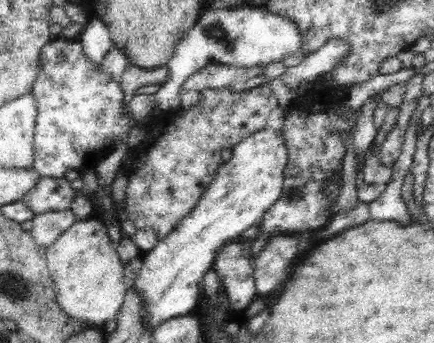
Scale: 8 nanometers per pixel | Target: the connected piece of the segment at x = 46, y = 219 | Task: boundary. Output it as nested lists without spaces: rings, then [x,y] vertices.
[[[67,208],[58,212],[46,212],[38,214],[32,219],[33,234],[36,244],[43,247],[49,247],[67,228],[76,222],[76,213]]]

